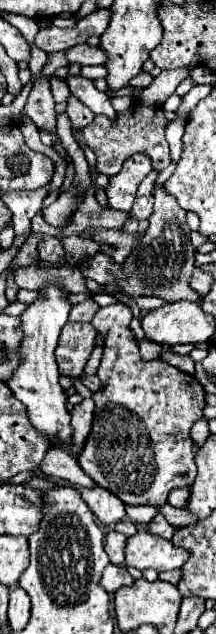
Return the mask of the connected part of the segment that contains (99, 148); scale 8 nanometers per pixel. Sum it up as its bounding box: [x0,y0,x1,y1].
[84,102,172,177]

